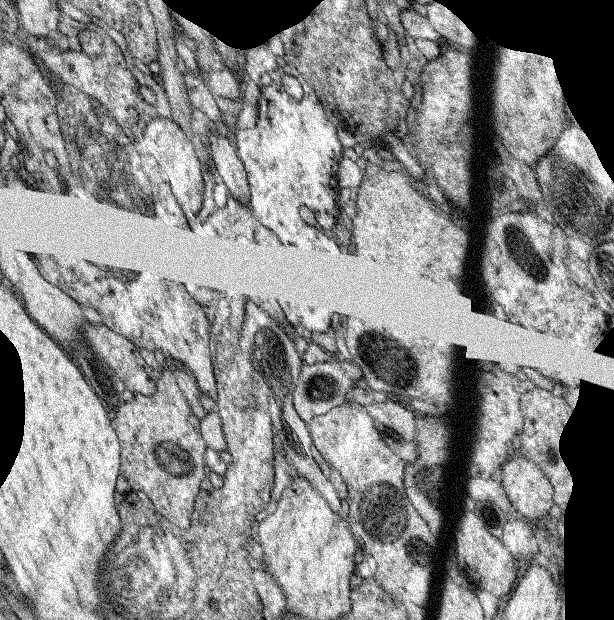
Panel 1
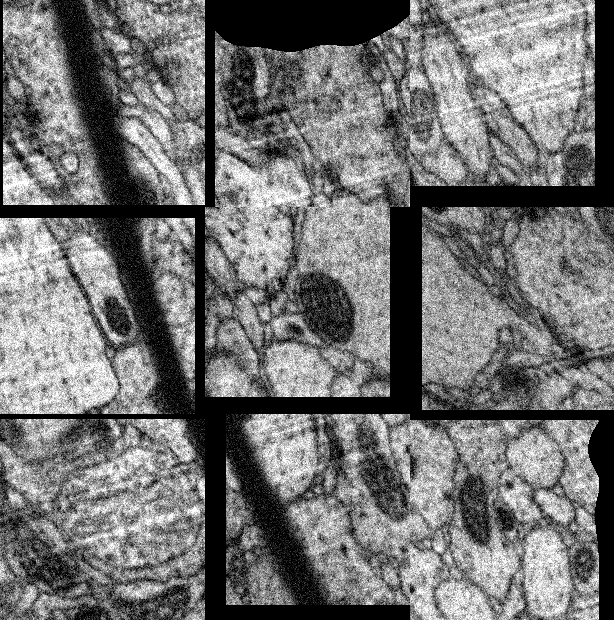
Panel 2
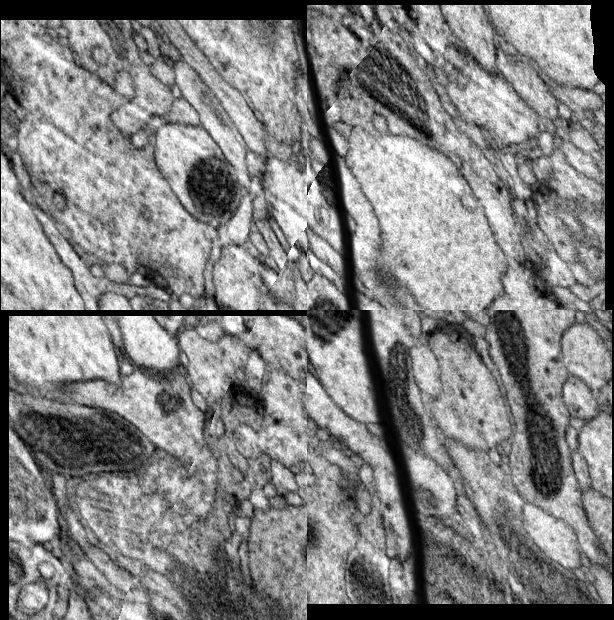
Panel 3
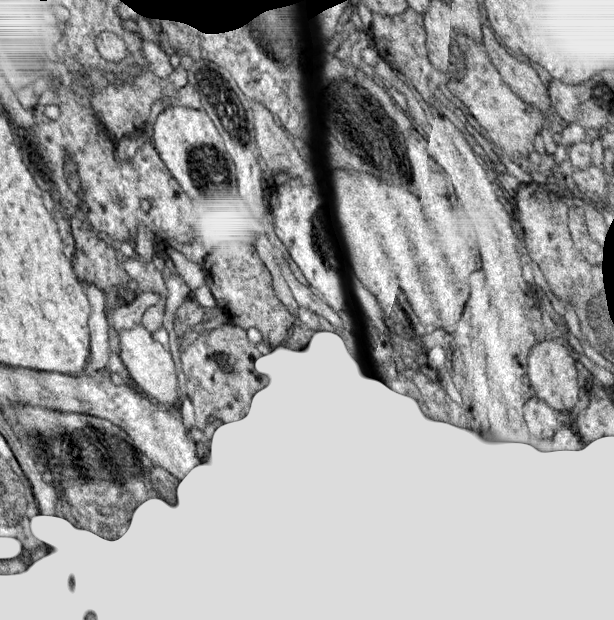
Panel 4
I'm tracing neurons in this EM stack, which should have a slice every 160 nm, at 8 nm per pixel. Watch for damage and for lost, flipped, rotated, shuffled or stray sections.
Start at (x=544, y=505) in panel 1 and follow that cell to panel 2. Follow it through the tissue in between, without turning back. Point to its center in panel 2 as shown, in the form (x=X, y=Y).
(x=533, y=455)

